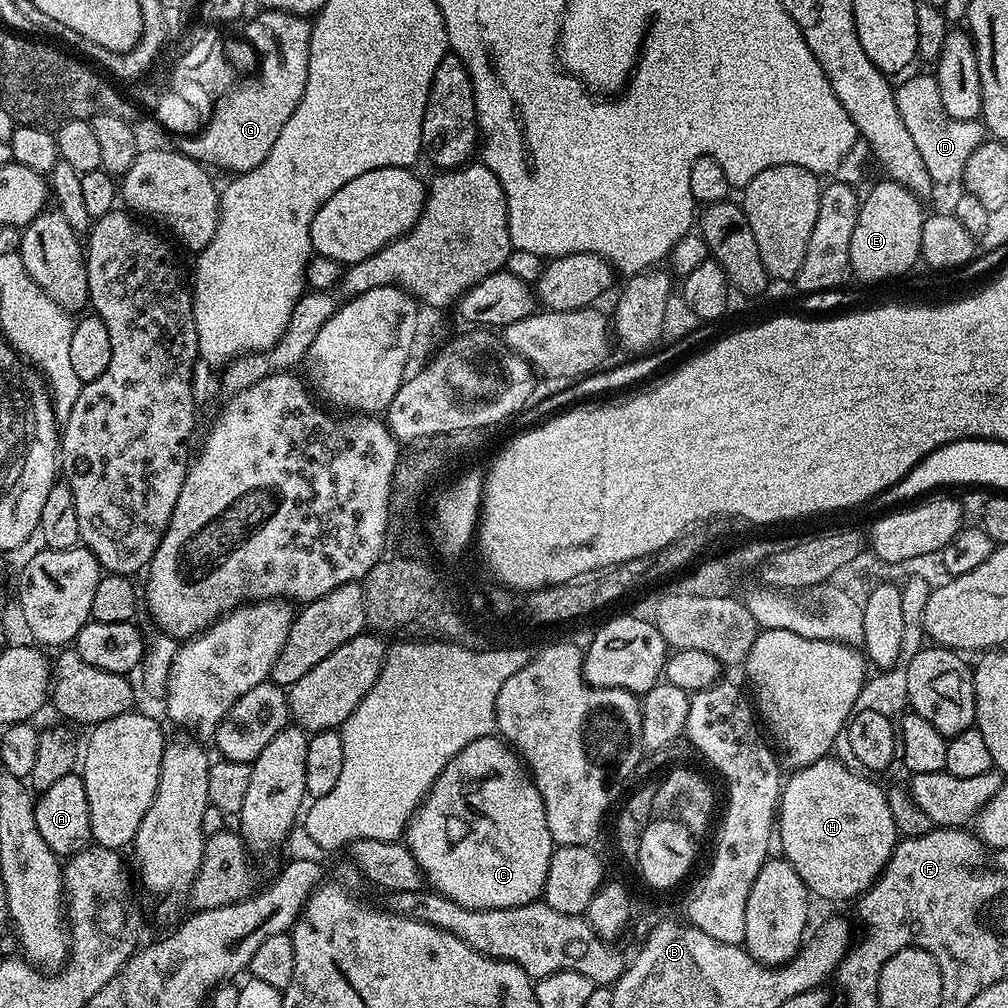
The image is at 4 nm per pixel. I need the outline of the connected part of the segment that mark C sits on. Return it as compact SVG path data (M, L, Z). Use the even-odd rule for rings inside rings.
M499 735L483 736L470 746L466 746L455 758L448 763L438 774L438 778L432 783L432 788L420 807L416 809L412 819L409 820L406 829L406 843L418 862L418 866L424 872L424 879L440 895L458 902L458 906L466 906L474 910L498 910L499 908L513 908L514 906L526 906L537 903L544 895L546 886L546 870L550 870L550 858L552 857L552 835L550 826L546 822L546 806L542 802L542 794L538 794L536 783L532 781L527 768L524 767L519 756Z

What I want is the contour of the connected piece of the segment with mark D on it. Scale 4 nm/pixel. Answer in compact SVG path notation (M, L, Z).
M935 75L912 76L895 89L899 116L914 139L914 146L918 148L918 154L922 156L933 183L957 183L964 175L968 158L987 141L988 131L983 121L950 119L944 112Z

